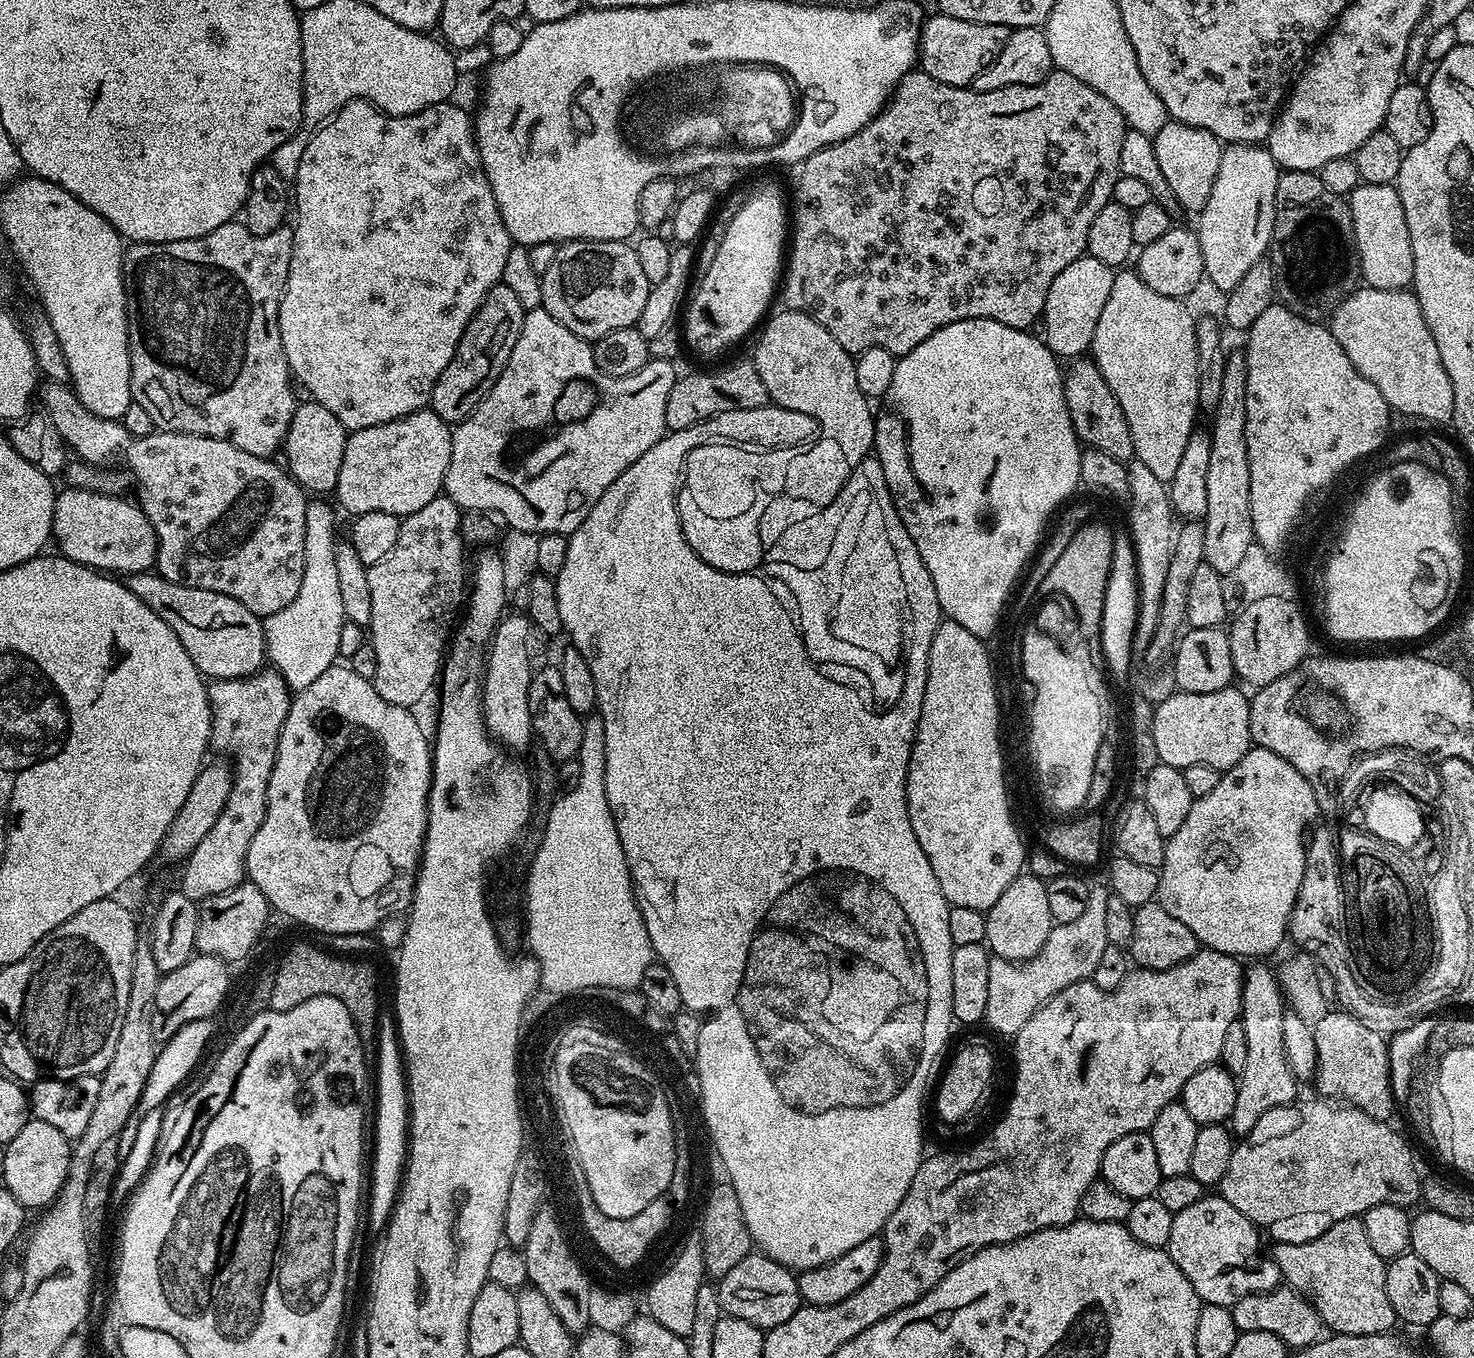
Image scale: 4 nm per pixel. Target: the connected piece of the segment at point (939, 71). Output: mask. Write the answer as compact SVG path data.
M929 15L920 30L919 67L930 74L930 78L938 78L938 82L946 82L955 88L971 85L972 80L978 78L978 74L982 74L994 58L998 58L1002 46L1006 46L1010 31L1008 25L962 22L962 18L935 15Z

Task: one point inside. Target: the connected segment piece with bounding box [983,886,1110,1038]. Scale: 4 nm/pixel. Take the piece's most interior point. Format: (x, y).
(1018, 988)

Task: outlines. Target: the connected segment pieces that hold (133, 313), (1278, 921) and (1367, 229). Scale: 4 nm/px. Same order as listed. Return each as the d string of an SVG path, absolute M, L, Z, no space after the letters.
M233 222L210 230L202 238L162 242L161 244L133 243L124 253L124 289L128 295L128 341L130 342L130 386L132 399L146 410L157 429L166 432L185 432L202 434L210 438L222 438L246 454L275 457L281 451L288 433L294 410L298 403L296 392L292 389L294 377L288 371L288 359L282 350L282 338L278 330L278 310L280 296L290 270L292 257L292 228L281 226L270 234L254 234L242 222Z
M1251 747L1242 761L1234 765L1233 768L1221 771L1218 786L1210 790L1210 794L1202 794L1195 797L1190 806L1190 814L1186 814L1186 822L1182 822L1179 830L1174 830L1174 834L1164 841L1164 860L1159 866L1158 890L1156 900L1173 918L1178 918L1178 922L1183 922L1189 928L1190 934L1203 947L1213 948L1222 954L1230 954L1242 960L1262 958L1264 954L1272 953L1287 937L1292 911L1295 908L1298 890L1304 883L1304 878L1308 873L1308 852L1306 840L1304 844L1304 832L1306 826L1310 825L1314 818L1319 817L1320 811L1317 806L1316 789L1305 778L1298 773L1298 770L1278 754L1265 748Z
M1365 184L1357 186L1347 197L1348 209L1354 226L1356 257L1360 260L1360 274L1363 283L1378 290L1407 289L1414 278L1414 250L1410 246L1410 230L1406 226L1406 210L1402 210L1402 198L1391 184Z

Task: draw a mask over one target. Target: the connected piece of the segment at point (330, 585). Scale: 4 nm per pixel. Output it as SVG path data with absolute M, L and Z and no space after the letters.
M312 502L306 510L306 550L304 551L302 586L298 586L298 594L294 594L294 602L278 610L278 614L270 614L262 620L267 659L277 674L288 683L293 693L306 690L306 686L311 686L320 675L326 674L326 670L337 663L338 640L346 621L342 608L341 587L338 586L336 516L332 513L333 505L329 504Z

